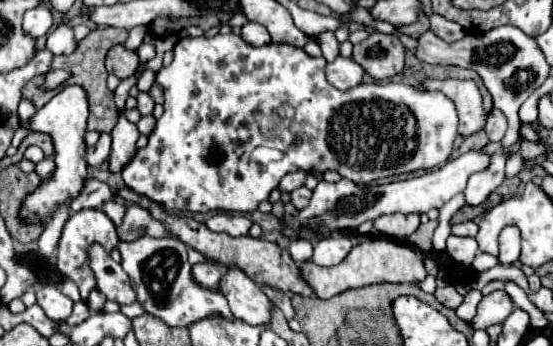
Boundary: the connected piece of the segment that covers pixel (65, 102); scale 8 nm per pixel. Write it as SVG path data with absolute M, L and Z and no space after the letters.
M66 85L62 87L40 111L34 113L30 121L24 121L24 125L32 132L48 133L54 141L54 157L56 157L56 169L48 179L42 179L42 183L26 195L20 219L22 223L46 223L56 213L58 205L70 205L72 199L80 195L84 189L84 183L88 179L88 165L86 165L86 123L88 123L88 95L80 85Z

